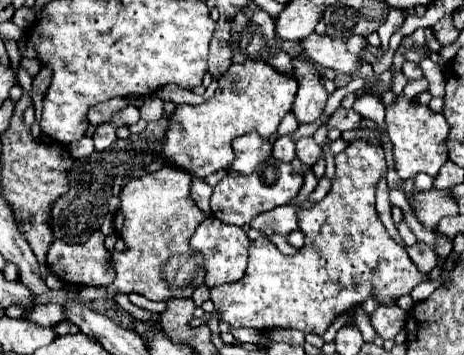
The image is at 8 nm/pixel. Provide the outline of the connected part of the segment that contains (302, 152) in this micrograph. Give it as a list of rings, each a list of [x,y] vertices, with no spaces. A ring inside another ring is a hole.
[[[302,137],[296,143],[296,157],[306,165],[314,165],[322,155],[322,147],[312,137]]]

